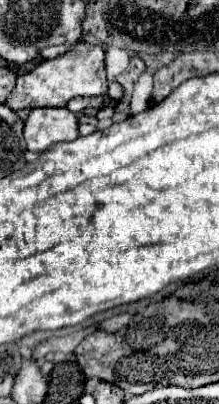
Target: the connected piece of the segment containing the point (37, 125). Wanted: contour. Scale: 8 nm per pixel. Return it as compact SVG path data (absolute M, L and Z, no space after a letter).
M32 109L26 125L24 139L28 151L42 153L58 141L74 141L78 137L78 117L68 109Z

